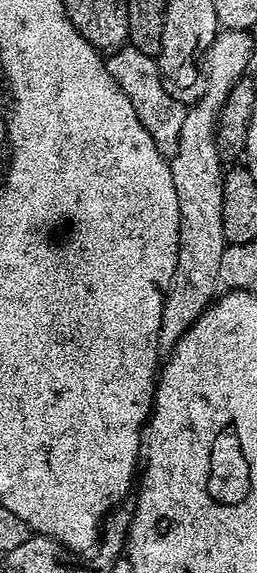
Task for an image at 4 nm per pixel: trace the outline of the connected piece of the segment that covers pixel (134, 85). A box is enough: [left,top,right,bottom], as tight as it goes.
[106,45,186,159]

